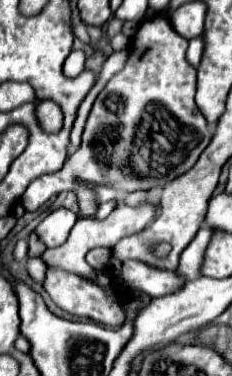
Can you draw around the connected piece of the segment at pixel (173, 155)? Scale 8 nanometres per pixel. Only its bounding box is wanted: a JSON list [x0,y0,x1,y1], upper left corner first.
[22,16,212,218]

